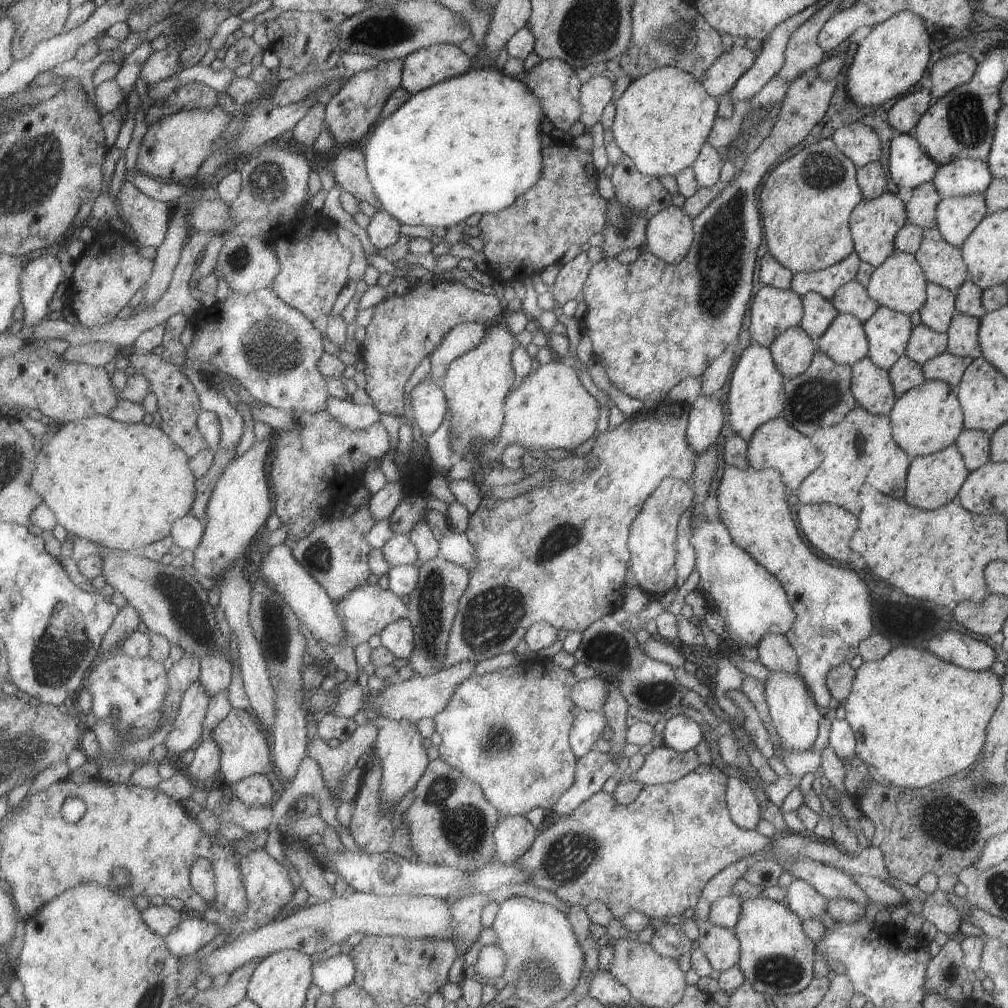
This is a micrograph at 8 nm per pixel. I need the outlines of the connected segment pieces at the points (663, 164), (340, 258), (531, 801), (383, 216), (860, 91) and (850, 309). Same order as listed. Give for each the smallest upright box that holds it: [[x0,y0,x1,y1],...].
[[613,67,717,178],[271,200,354,320],[434,656,580,816],[367,212,402,251],[844,11,933,107],[830,279,878,322]]

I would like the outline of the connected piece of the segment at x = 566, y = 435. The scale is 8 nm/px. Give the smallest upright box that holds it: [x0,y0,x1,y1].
[475,357,599,461]

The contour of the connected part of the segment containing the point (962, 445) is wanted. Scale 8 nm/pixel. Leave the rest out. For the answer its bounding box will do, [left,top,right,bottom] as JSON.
[954,429,990,471]

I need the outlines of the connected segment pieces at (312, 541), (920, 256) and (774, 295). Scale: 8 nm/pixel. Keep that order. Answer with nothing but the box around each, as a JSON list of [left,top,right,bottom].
[[293,504,375,602],[914,227,968,294],[748,285,802,348]]

